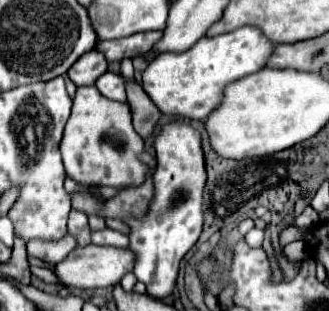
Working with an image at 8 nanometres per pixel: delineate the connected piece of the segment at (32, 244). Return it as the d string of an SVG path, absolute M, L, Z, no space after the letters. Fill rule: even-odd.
M67 233L65 237L61 237L57 241L33 239L27 243L27 253L31 257L39 257L49 263L61 263L75 247L77 247L77 239L71 233Z

